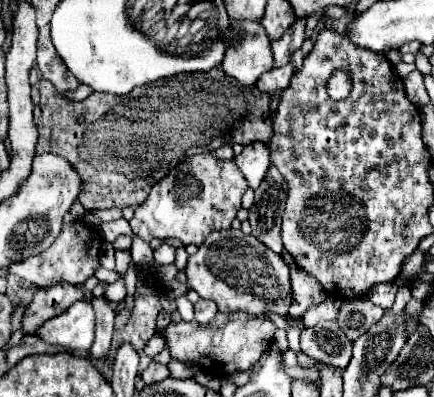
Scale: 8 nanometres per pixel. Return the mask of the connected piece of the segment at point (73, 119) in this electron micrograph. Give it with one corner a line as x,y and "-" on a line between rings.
191,72
165,78
163,82
153,82
135,88
127,96
91,94
83,102
69,102
59,94
53,84
41,84
41,100
35,106
35,124
39,128
37,154
53,152
67,158
83,180
83,190
79,202
87,210
97,208
137,208
149,196
149,190
157,180
165,178
183,160
213,152
225,144
251,144
269,142
273,134
273,116
269,112
269,94
257,92
255,86
241,86
241,96
213,96
215,84
209,72

